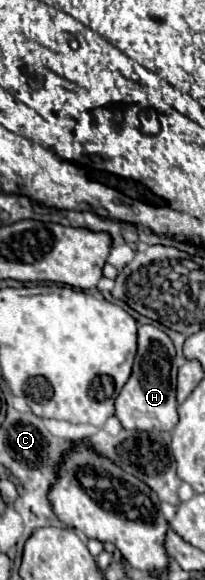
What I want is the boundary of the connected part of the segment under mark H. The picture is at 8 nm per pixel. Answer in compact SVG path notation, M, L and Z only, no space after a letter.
M142 324L138 328L138 352L134 358L132 374L124 384L124 390L116 398L116 416L126 430L172 430L178 422L178 402L176 402L176 376L174 376L174 344L160 328L152 324Z

